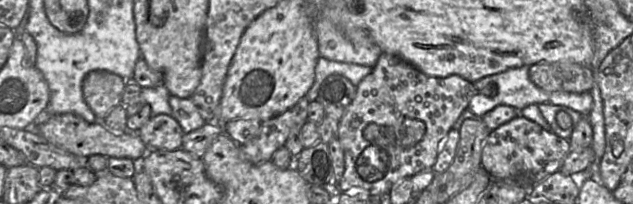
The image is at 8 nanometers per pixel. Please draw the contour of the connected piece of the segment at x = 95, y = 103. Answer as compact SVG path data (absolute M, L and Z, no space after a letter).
M93 70L85 75L83 97L98 121L101 122L113 107L121 103L125 85L125 79L105 70Z

